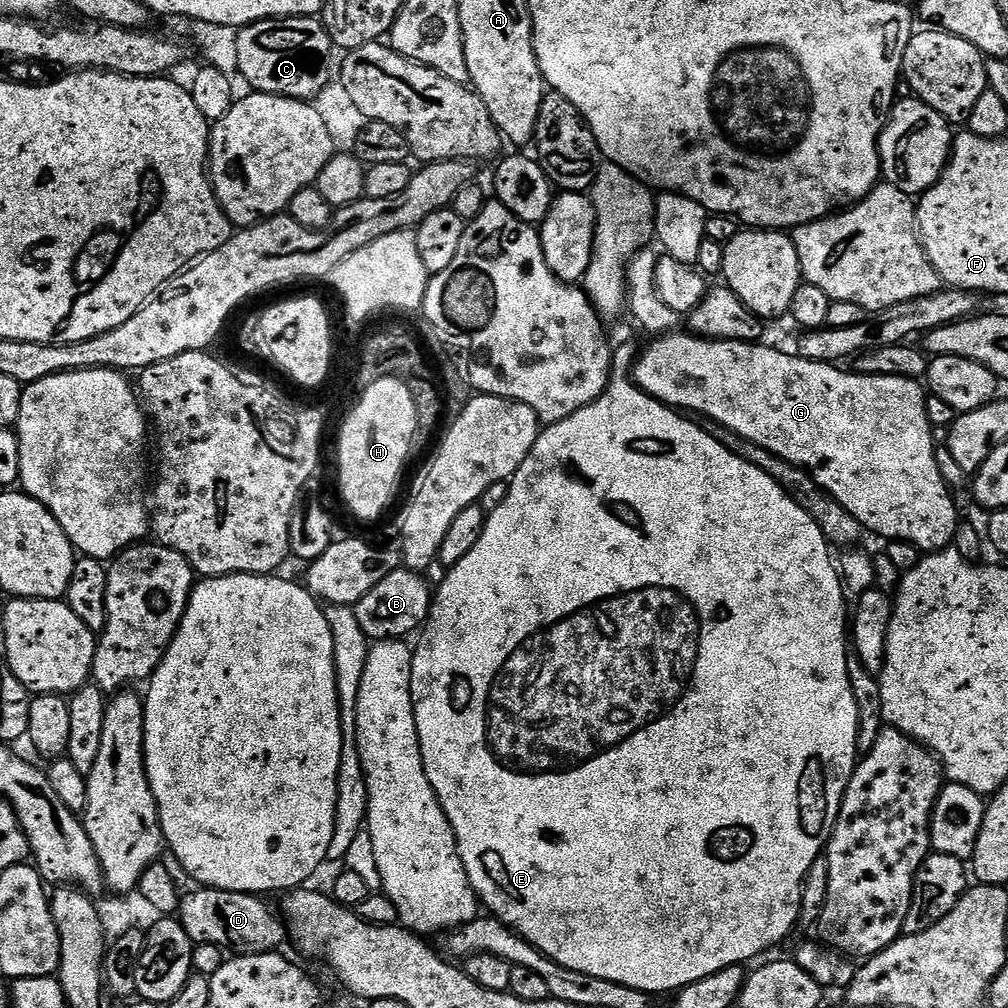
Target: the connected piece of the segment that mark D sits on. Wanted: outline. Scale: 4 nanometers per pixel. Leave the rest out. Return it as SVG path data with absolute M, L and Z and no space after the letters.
M203 886L197 887L195 889L197 892L192 892L183 897L180 902L180 906L178 909L178 919L180 924L186 930L186 934L191 938L193 945L198 944L213 944L214 946L218 946L219 948L223 948L225 950L231 950L231 948L236 948L232 950L243 950L247 955L253 956L254 954L258 954L259 952L275 952L281 946L280 943L285 943L286 940L286 932L282 927L281 917L278 915L277 909L276 912L271 908L270 905L267 904L267 899L261 898L259 895L250 893L250 892L227 892L226 890L222 890L221 888L206 888Z

